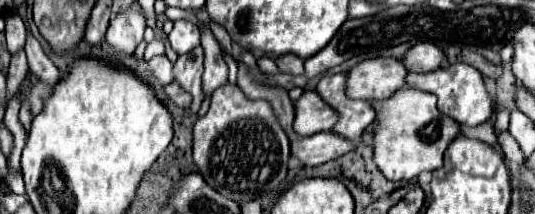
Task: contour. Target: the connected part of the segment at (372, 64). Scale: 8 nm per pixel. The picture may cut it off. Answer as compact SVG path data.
M371 58L347 72L347 96L353 100L385 100L405 86L407 70L397 58Z

